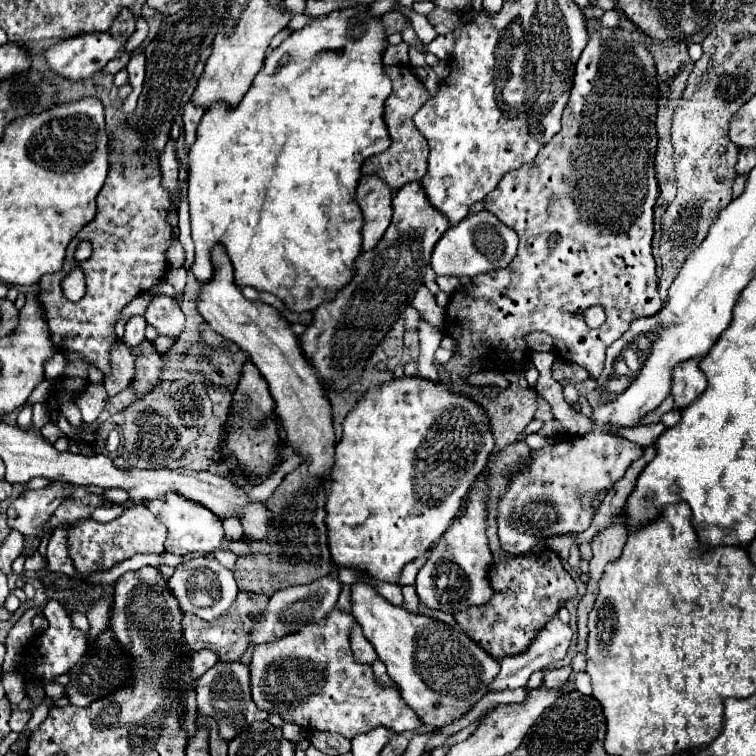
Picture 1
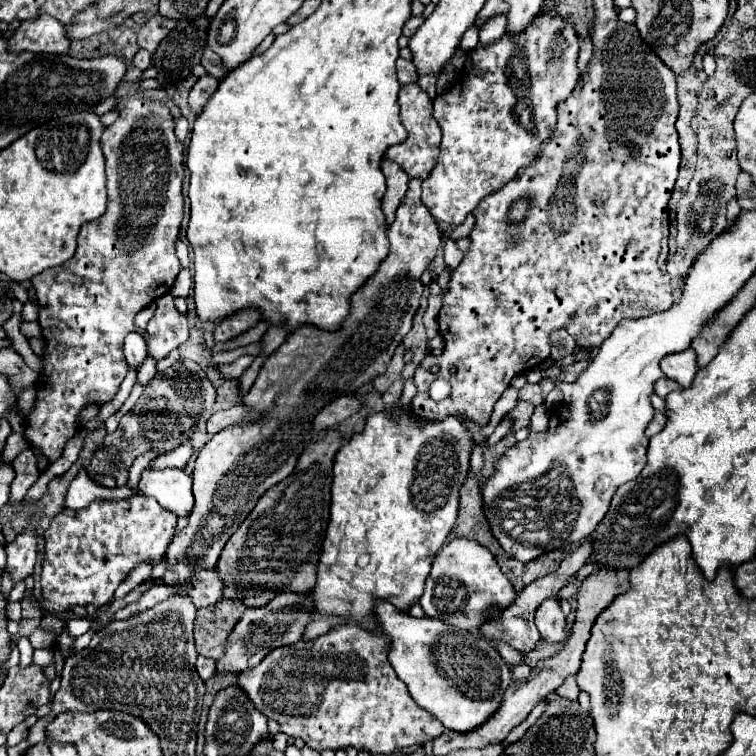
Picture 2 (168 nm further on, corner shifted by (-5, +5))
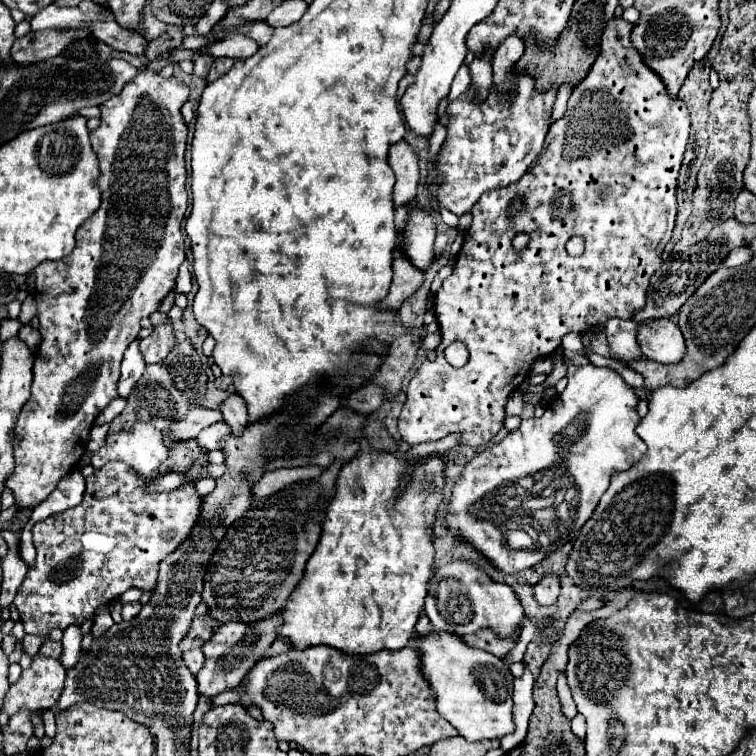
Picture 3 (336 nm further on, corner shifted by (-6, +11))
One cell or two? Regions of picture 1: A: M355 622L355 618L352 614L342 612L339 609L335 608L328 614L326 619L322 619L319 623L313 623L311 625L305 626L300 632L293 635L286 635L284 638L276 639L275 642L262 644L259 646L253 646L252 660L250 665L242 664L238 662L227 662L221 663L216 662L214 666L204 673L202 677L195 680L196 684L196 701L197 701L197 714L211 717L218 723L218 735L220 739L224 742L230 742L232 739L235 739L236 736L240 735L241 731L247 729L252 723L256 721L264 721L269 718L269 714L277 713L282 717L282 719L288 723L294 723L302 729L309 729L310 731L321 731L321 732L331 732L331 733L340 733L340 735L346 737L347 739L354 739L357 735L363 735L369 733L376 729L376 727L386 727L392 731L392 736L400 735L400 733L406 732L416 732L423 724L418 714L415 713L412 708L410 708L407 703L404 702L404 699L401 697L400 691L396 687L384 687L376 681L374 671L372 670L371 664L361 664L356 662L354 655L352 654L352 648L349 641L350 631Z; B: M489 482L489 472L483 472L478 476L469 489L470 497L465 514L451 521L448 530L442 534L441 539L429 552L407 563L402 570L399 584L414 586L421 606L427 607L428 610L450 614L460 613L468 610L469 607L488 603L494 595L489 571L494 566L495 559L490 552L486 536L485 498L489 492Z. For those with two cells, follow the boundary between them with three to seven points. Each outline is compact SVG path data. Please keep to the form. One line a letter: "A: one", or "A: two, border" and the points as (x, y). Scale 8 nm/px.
A: two, border (249, 666), (248, 681), (252, 702), (259, 709), (269, 713)
B: two, border (429, 552), (427, 558), (417, 570), (414, 585)

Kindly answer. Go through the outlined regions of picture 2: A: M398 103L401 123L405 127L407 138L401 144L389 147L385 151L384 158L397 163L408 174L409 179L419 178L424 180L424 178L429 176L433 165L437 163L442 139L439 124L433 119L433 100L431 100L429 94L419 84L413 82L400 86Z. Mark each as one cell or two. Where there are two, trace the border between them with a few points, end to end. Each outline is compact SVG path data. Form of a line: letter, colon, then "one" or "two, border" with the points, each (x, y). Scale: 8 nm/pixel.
A: one

